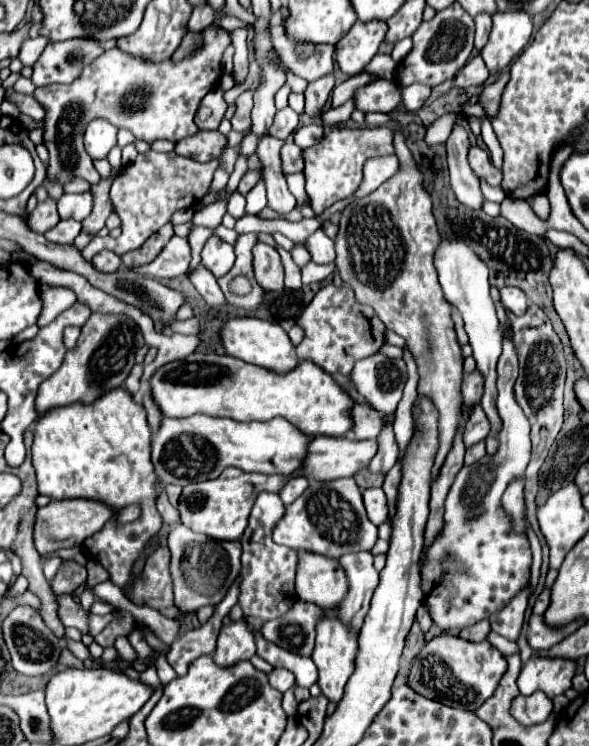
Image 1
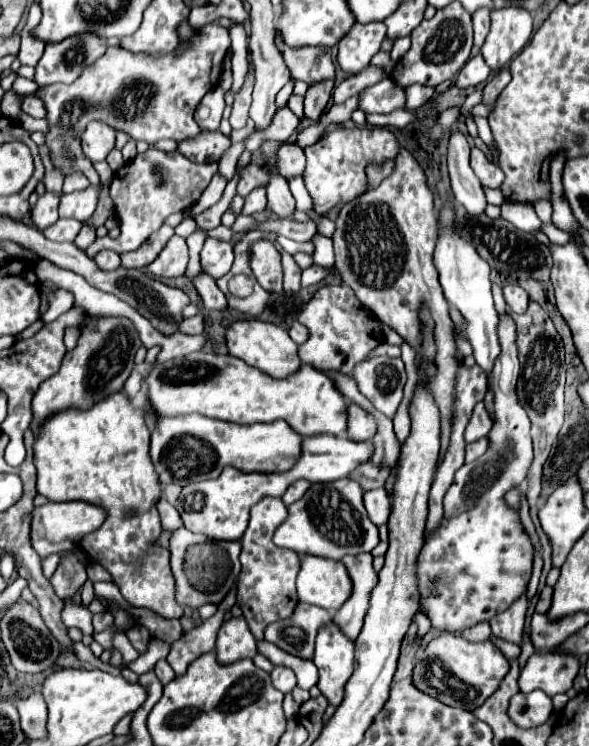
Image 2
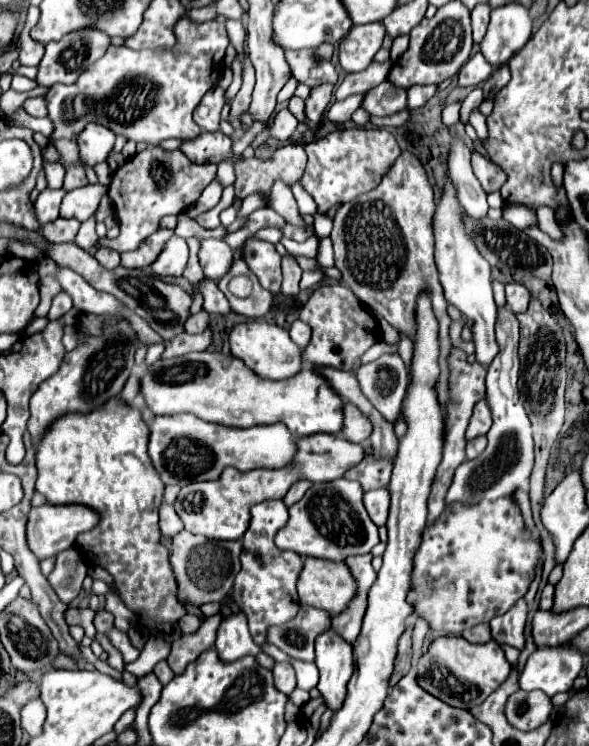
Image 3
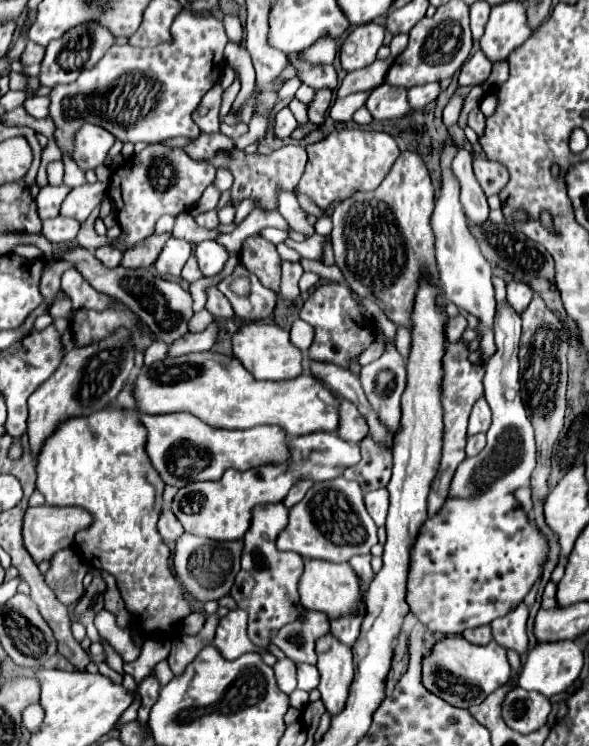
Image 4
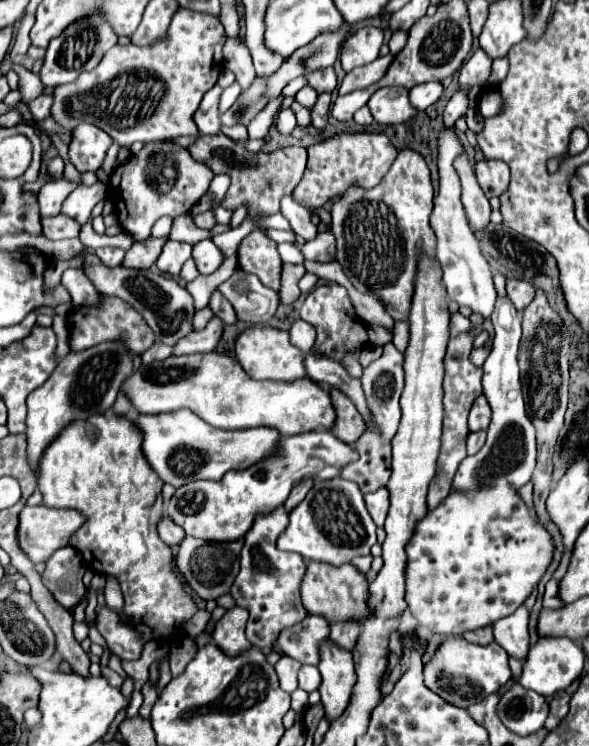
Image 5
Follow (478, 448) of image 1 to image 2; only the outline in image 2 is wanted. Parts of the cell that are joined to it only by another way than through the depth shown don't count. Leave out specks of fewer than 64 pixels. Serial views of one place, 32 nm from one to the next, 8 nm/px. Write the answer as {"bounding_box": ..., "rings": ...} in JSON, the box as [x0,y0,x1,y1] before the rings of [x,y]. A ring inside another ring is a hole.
{"bounding_box":[466,438,488,462],"rings":[[[480,438],[480,440],[472,442],[472,444],[468,444],[466,446],[466,462],[472,462],[478,456],[482,456],[486,452],[486,448],[488,448],[488,438]]]}

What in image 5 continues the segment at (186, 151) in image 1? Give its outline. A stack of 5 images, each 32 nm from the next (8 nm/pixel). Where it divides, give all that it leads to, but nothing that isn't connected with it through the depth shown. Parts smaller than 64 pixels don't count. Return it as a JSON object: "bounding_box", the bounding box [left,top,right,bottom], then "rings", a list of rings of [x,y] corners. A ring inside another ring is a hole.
{"bounding_box":[190,134,306,216],"rings":[[[224,134],[216,136],[200,136],[190,148],[192,158],[206,164],[214,174],[228,174],[236,184],[230,184],[224,200],[220,202],[222,208],[236,210],[238,206],[246,206],[250,216],[266,216],[280,212],[282,196],[290,194],[300,178],[304,176],[306,168],[306,150],[300,146],[282,148],[276,152],[248,152],[246,146],[230,140]]]}

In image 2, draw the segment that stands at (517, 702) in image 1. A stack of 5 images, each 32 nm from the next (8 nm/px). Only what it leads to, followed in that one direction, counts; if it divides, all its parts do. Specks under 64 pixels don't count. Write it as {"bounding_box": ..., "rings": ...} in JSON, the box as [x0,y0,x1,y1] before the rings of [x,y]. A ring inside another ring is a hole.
{"bounding_box":[508,690,552,728],"rings":[[[540,690],[530,694],[518,692],[510,698],[508,716],[518,728],[536,728],[544,724],[552,714],[552,700]]]}

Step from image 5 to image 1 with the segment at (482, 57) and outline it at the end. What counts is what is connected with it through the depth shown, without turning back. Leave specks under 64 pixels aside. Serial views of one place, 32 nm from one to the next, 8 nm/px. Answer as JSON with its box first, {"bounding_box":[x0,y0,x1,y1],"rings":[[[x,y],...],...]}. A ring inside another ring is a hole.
{"bounding_box":[454,56,490,88],"rings":[[[474,56],[454,78],[454,86],[458,88],[470,88],[470,86],[482,86],[488,80],[490,72],[482,60],[482,56]]]}

